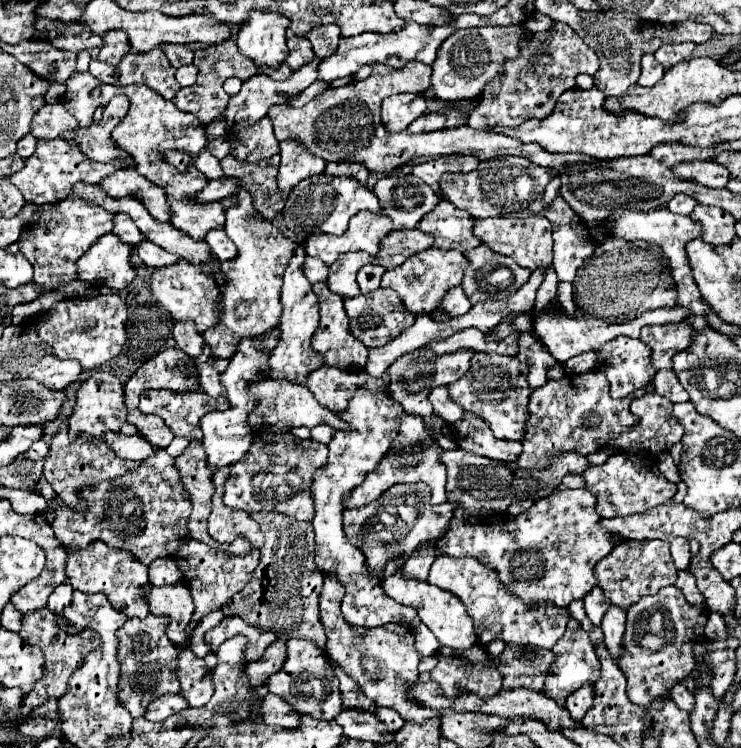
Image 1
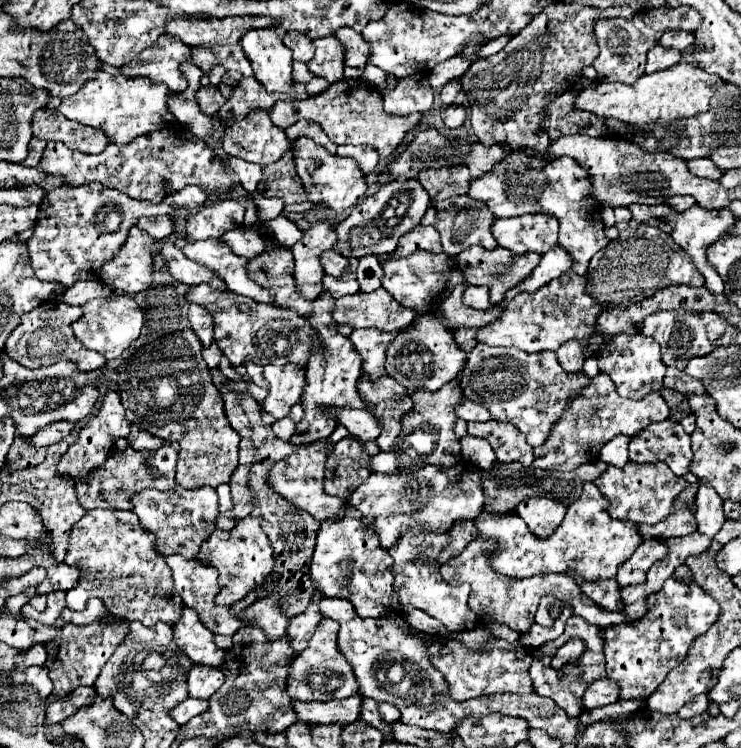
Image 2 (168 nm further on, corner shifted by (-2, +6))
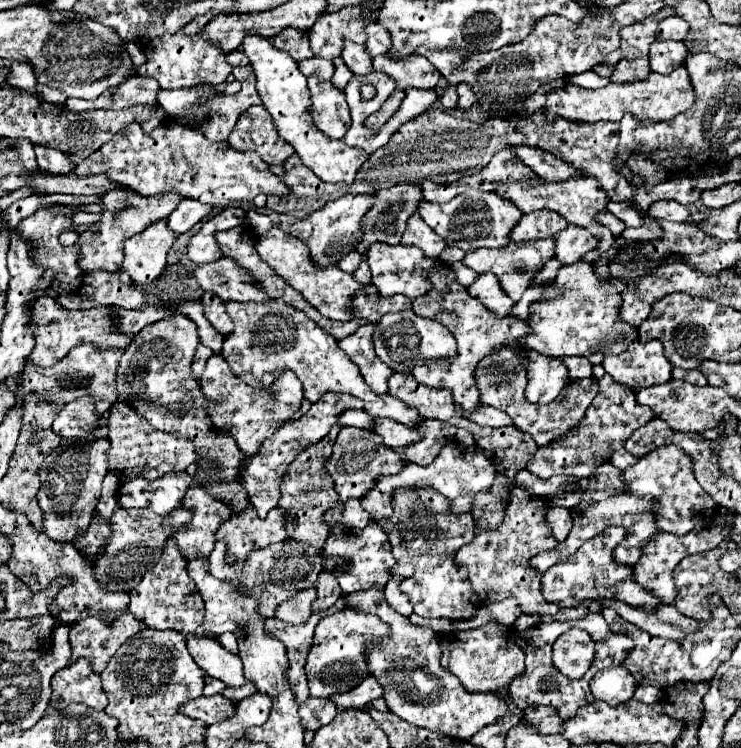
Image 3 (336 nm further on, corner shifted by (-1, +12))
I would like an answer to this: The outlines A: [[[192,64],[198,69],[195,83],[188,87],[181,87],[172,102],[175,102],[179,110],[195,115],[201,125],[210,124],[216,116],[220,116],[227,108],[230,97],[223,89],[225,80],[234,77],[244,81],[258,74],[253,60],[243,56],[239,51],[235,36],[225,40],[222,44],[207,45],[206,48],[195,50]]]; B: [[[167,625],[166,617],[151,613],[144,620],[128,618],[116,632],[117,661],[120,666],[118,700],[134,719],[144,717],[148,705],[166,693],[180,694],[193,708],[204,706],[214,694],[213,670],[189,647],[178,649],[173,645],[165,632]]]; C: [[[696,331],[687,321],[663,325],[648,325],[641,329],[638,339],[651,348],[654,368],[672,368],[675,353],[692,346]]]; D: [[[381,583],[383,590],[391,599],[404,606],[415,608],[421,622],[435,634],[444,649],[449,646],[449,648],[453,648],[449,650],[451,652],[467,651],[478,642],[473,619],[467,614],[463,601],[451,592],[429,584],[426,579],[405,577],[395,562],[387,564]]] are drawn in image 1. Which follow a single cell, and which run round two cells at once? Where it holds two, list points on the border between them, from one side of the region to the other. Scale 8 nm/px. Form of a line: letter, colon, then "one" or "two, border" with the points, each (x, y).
A: one
B: two, border (180, 649), (174, 671), (175, 677), (179, 682), (180, 693)
C: one
D: one

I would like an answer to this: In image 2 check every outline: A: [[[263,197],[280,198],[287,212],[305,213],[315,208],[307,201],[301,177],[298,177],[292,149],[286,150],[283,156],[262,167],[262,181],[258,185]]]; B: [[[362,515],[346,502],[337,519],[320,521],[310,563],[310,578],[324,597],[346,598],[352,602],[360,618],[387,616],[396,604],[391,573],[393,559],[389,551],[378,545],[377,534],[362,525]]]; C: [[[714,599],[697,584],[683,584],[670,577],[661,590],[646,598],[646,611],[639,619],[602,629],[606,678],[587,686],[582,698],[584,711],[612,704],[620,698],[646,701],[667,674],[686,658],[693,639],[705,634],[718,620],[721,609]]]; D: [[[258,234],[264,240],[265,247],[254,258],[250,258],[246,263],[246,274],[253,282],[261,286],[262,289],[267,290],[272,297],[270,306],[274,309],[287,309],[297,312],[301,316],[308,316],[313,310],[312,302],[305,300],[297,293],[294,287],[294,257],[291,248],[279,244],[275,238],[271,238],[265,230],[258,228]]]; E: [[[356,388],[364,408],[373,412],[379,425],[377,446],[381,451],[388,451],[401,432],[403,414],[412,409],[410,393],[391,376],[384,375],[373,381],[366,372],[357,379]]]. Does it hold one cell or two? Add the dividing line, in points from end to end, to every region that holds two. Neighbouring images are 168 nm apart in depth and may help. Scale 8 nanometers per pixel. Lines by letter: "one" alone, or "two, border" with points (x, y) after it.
A: one
B: one
C: two, border (606, 677), (609, 677), (616, 683), (620, 697)
D: one
E: one

